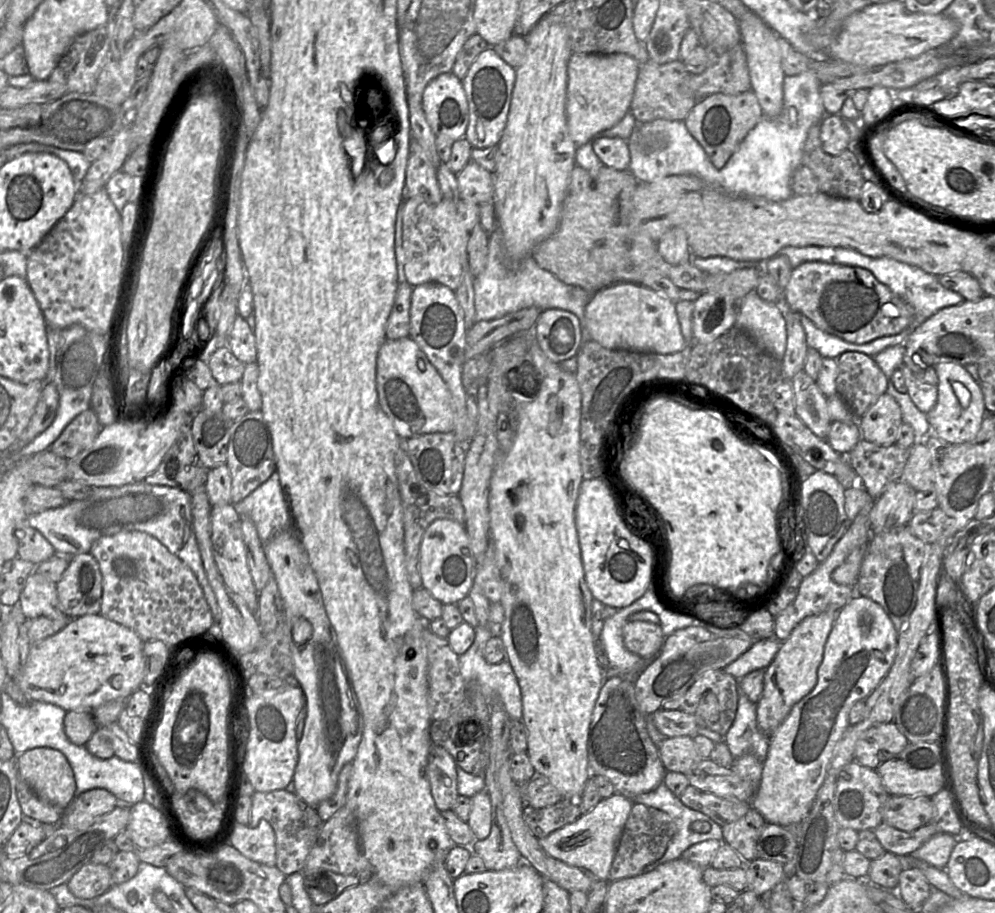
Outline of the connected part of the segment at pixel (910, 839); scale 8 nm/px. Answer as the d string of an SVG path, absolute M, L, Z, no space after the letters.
M883 822L873 832L885 851L899 857L910 856L931 837L940 833L932 823L924 825L915 831L905 832Z

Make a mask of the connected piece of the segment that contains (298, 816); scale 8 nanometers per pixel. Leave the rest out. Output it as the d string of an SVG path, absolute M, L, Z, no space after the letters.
M286 789L270 792L255 791L252 795L249 827L257 827L261 820L268 821L275 832L277 868L287 877L302 872L324 823L316 808L307 805L296 794Z

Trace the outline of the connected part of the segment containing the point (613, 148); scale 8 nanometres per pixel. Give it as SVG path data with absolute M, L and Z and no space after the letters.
M599 137L592 140L592 148L606 167L618 171L629 170L630 151L627 140L621 138Z

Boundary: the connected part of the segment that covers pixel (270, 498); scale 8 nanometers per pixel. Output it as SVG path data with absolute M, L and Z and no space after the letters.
M276 471L233 506L240 517L249 517L253 521L262 543L267 542L278 531L291 530L291 516Z

